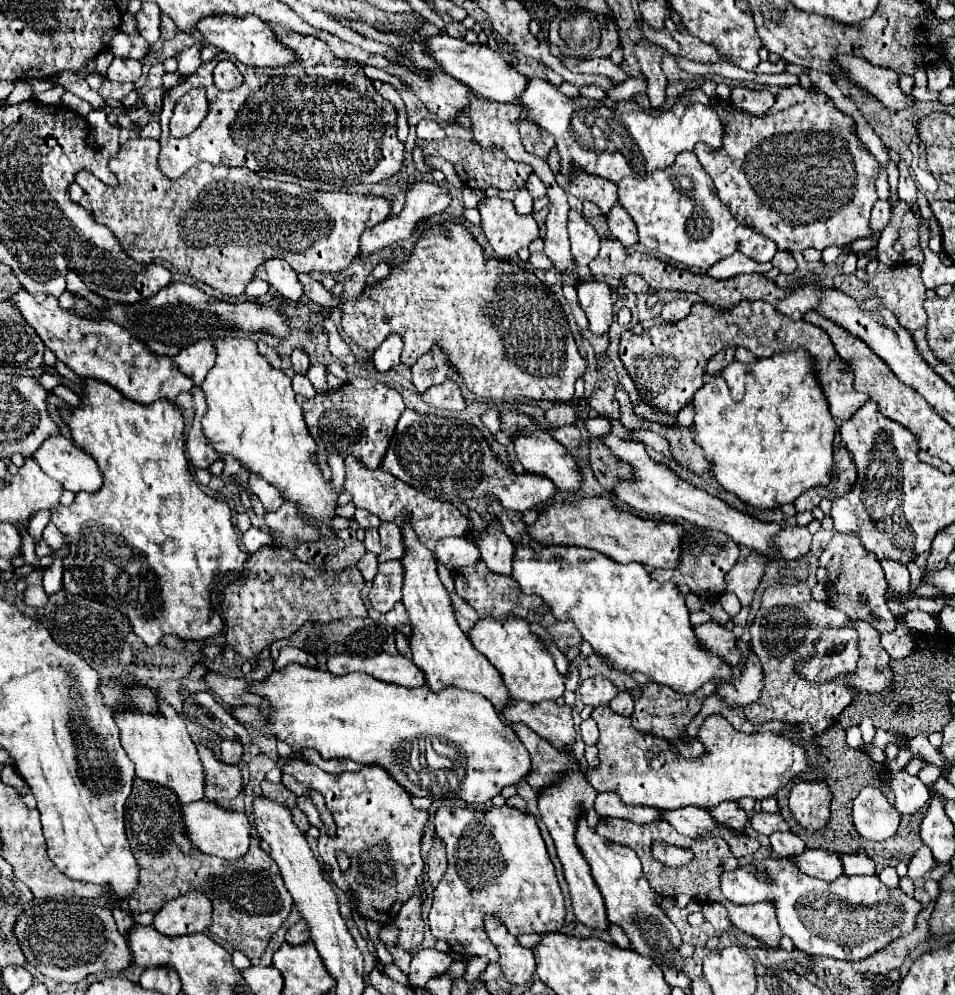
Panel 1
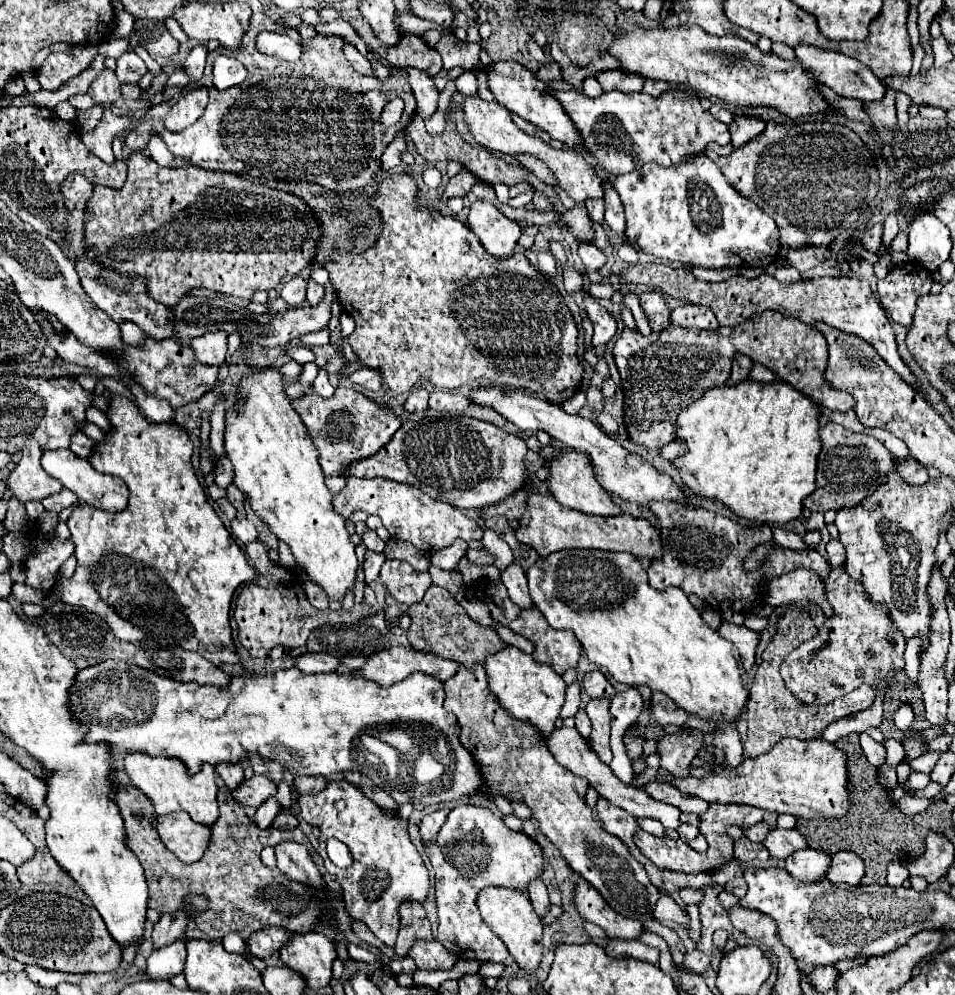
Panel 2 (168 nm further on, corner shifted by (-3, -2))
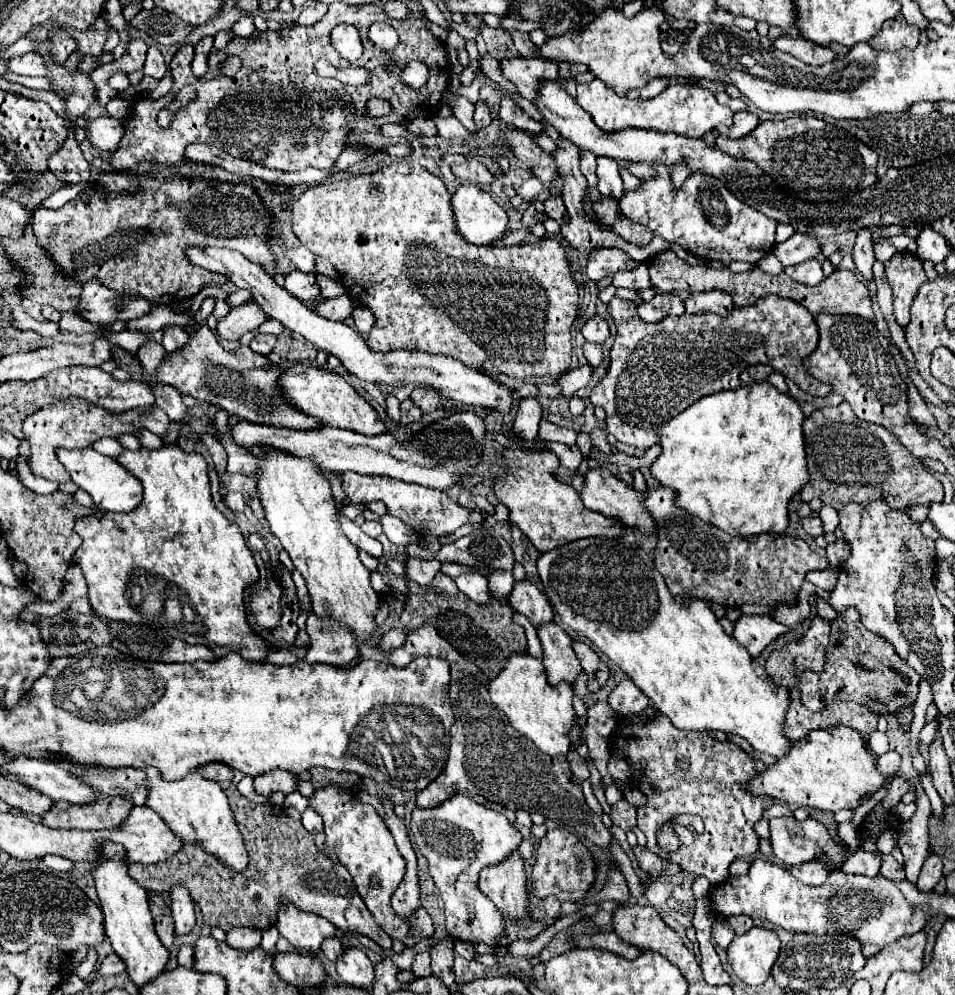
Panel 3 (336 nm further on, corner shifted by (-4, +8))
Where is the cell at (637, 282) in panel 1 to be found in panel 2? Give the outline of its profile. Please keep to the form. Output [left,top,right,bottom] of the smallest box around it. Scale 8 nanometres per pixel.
[640,293,672,331]

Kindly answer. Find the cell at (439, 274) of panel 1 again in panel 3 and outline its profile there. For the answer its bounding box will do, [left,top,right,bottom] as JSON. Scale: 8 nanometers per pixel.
[293,161,579,379]

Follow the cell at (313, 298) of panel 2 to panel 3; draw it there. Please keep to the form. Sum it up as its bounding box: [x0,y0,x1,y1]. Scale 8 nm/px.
[317,273,345,299]

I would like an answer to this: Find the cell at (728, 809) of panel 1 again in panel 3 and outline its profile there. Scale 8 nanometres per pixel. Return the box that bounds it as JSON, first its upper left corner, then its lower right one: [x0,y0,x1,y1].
[763,803,793,819]

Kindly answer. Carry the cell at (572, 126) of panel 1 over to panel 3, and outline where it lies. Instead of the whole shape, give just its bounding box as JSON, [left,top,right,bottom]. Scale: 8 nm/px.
[575,79,733,139]

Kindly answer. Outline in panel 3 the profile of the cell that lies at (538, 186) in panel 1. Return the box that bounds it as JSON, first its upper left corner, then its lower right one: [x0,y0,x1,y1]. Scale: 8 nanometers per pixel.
[543,195,567,223]

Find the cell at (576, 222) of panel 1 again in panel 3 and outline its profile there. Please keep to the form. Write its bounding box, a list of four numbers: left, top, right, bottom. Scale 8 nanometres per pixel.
[587,247,635,281]

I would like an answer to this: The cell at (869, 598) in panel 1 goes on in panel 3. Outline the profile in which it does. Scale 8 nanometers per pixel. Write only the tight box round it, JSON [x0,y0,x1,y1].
[797,607,919,715]

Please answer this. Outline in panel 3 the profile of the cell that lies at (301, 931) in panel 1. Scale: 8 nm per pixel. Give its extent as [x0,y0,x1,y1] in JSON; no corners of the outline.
[227,927,261,951]

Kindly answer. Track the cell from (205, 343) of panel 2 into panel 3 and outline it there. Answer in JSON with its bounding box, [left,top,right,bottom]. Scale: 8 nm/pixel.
[217,305,265,341]

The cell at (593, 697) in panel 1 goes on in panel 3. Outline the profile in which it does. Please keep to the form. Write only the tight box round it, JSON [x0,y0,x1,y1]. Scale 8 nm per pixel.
[573,641,601,675]

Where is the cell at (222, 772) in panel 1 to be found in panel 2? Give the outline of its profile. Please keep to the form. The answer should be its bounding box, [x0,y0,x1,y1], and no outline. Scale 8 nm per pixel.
[232,775,276,807]

